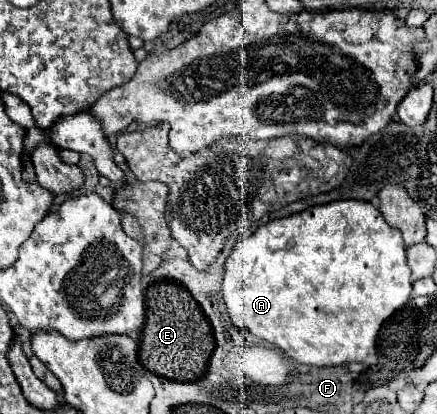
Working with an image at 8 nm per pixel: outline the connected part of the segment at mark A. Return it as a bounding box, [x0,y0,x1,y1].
[221,199,411,367]

